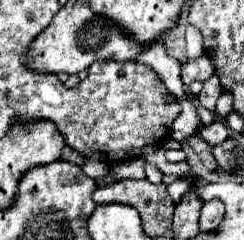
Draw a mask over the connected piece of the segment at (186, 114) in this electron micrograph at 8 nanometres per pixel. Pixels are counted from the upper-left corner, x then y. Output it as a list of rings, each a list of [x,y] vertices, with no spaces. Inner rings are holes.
[[[170,93],[170,97],[182,105],[182,113],[180,113],[180,117],[174,121],[174,127],[172,127],[172,139],[176,139],[176,141],[182,143],[182,141],[186,141],[188,137],[192,137],[192,135],[198,133],[202,121],[200,121],[200,115],[196,113],[196,107],[194,107],[188,99],[176,97],[176,95],[172,95],[172,93]]]

